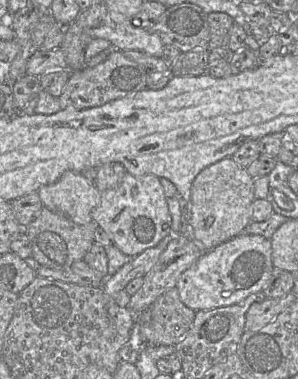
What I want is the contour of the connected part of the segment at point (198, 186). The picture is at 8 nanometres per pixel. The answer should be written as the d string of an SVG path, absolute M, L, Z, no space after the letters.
M232 158L204 168L194 179L190 195L191 238L203 252L215 248L245 230L251 222L254 179Z

